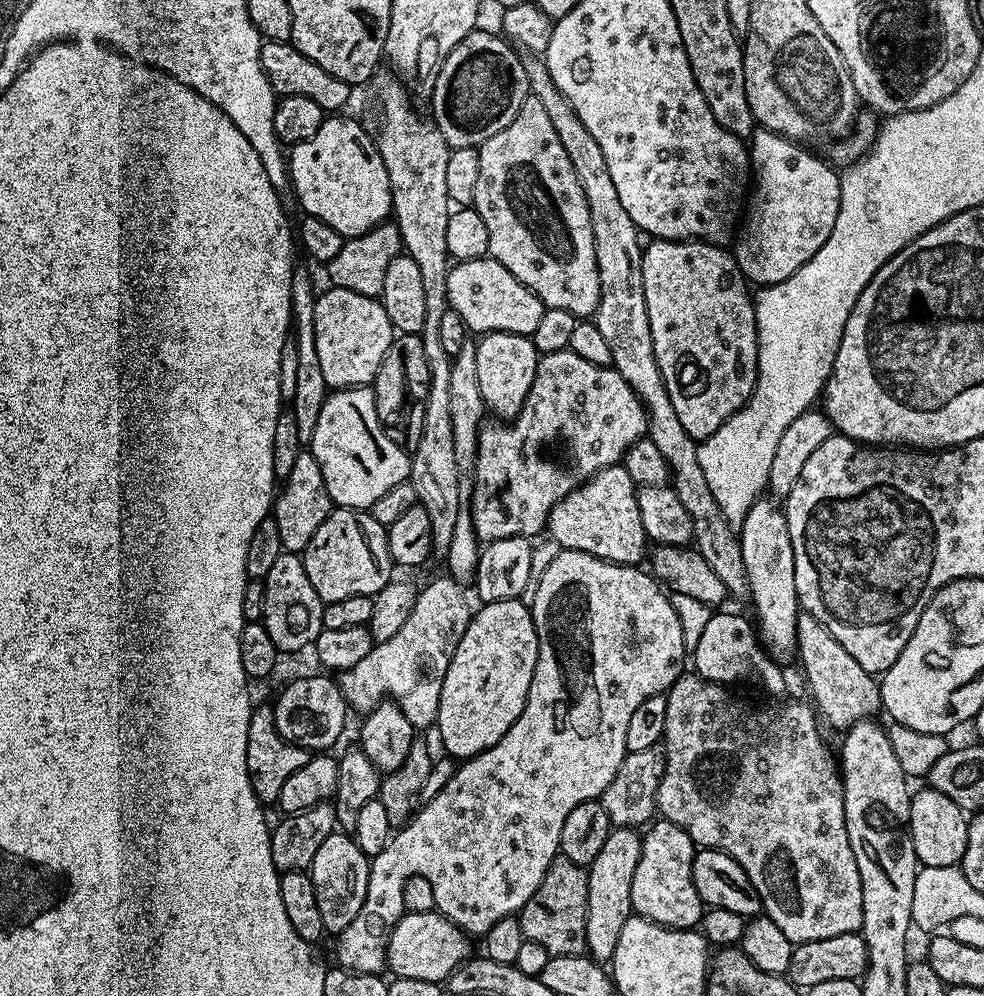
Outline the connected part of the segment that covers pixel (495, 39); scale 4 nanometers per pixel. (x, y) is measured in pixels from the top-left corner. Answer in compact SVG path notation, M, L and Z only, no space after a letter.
M480 31L466 34L450 50L430 93L431 119L449 149L474 148L494 138L498 130L514 122L522 102L530 95L521 53L503 35Z

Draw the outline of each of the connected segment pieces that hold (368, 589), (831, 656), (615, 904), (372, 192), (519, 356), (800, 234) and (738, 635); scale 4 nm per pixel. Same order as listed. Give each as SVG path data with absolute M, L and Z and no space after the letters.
M333 507L331 514L318 526L314 538L304 548L302 559L306 566L306 578L310 578L310 586L318 590L318 598L325 604L338 602L338 598L354 598L355 596L375 596L382 586L393 579L394 565L388 549L388 534L385 525L378 523L371 511L359 508Z
M801 611L796 618L795 655L800 656L800 668L804 671L804 680L812 695L811 703L823 719L824 716L828 719L830 727L847 730L853 728L857 720L875 717L875 712L881 711L877 677L862 670L858 661L842 647L842 642L838 642L838 638L834 638L834 634L830 634L830 630L826 630L826 626L822 626L822 622L818 622L818 618L809 612Z
M612 828L602 850L592 859L588 874L588 913L586 914L587 955L597 962L611 961L614 946L618 946L618 934L628 917L633 915L630 886L634 882L634 870L640 857L639 831L631 828Z
M344 114L329 115L318 126L317 133L308 141L291 145L292 161L288 168L292 171L292 184L296 187L296 196L307 215L322 218L326 226L334 226L338 234L346 238L355 238L366 234L377 224L383 224L392 216L392 191L382 154L378 154L376 141L356 120L347 120Z
M485 332L475 341L478 358L478 390L482 390L485 409L496 418L515 418L526 402L526 394L534 386L541 353L537 352L531 336L519 336L509 332Z
M757 127L750 137L750 172L754 177L754 187L751 189L750 203L743 213L742 223L739 225L738 235L734 240L734 255L744 279L753 285L777 284L786 278L790 278L790 274L794 274L794 270L806 266L806 262L810 262L810 258L814 258L814 254L818 254L818 250L822 250L822 242L826 242L826 238L830 238L830 230L834 230L834 218L838 218L838 210L840 209L841 173L827 159L821 158L819 160L812 152L815 151L797 144L794 140L787 140L785 136L780 136L768 128Z
M713 611L710 622L706 622L698 646L690 650L690 664L695 675L715 684L733 686L739 680L748 680L753 676L768 692L780 692L784 688L784 676L775 659L762 647L762 641L753 621L736 612Z

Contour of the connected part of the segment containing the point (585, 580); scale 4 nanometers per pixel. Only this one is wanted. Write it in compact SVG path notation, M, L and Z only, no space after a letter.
M569 548L563 549L559 554L558 558L554 558L554 562L550 562L550 566L546 566L546 574L542 574L542 582L538 582L538 591L534 593L534 602L531 604L532 609L532 621L536 627L536 633L538 634L538 662L536 663L536 669L534 670L534 678L532 679L532 685L528 691L528 697L526 698L526 706L522 710L522 714L514 722L514 726L510 726L510 730L506 730L506 734L502 734L502 738L494 746L490 746L485 752L480 752L477 756L465 759L463 763L459 765L454 774L454 778L450 778L450 782L446 782L446 786L442 791L433 798L433 800L427 801L393 835L392 841L386 846L386 850L382 850L382 854L371 857L370 863L372 869L370 870L370 882L368 883L368 889L366 890L366 902L362 906L360 911L360 916L354 918L354 922L350 922L350 926L346 926L344 932L339 933L338 940L340 940L340 960L339 963L343 967L353 971L353 972L371 972L373 974L380 974L385 971L386 968L386 941L388 938L388 933L390 931L390 926L395 924L401 916L404 915L406 909L404 907L404 887L406 882L411 878L411 876L425 876L430 882L430 886L434 890L434 902L436 903L435 911L439 912L441 916L447 916L448 919L456 924L462 931L465 932L469 937L484 938L487 932L492 926L500 919L506 919L507 916L515 915L524 908L526 902L530 902L530 898L538 890L538 886L542 882L542 878L546 878L546 870L551 866L553 860L557 859L558 853L560 852L560 839L562 838L562 826L566 826L566 818L570 818L570 810L574 810L574 806L578 806L582 802L587 800L597 799L604 791L606 786L610 786L610 782L614 778L614 774L618 774L618 766L622 766L625 755L628 752L628 747L626 746L626 726L630 726L630 718L634 715L634 710L638 710L638 706L642 706L642 702L646 702L646 698L651 696L659 696L661 694L667 693L668 689L672 687L672 684L680 675L685 671L686 668L686 649L684 643L682 642L682 622L678 622L678 614L674 614L674 606L672 605L672 596L669 595L667 591L662 587L659 580L655 576L649 574L647 571L643 572L643 567L633 566L630 564L611 564L605 560L599 560L594 558L590 554L585 552L579 552L578 550L570 550Z

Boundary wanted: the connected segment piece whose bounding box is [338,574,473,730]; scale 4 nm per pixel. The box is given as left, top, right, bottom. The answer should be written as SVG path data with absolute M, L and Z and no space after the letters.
M447 574L421 587L416 593L414 610L410 610L410 618L406 618L402 630L394 638L386 638L386 642L373 643L370 654L358 666L339 673L340 693L353 713L373 712L386 698L391 698L402 714L410 718L413 728L431 729L435 725L438 698L442 698L442 682L450 658L454 658L454 650L458 650L458 642L472 619L473 609L468 608L468 600L460 588L463 587Z

